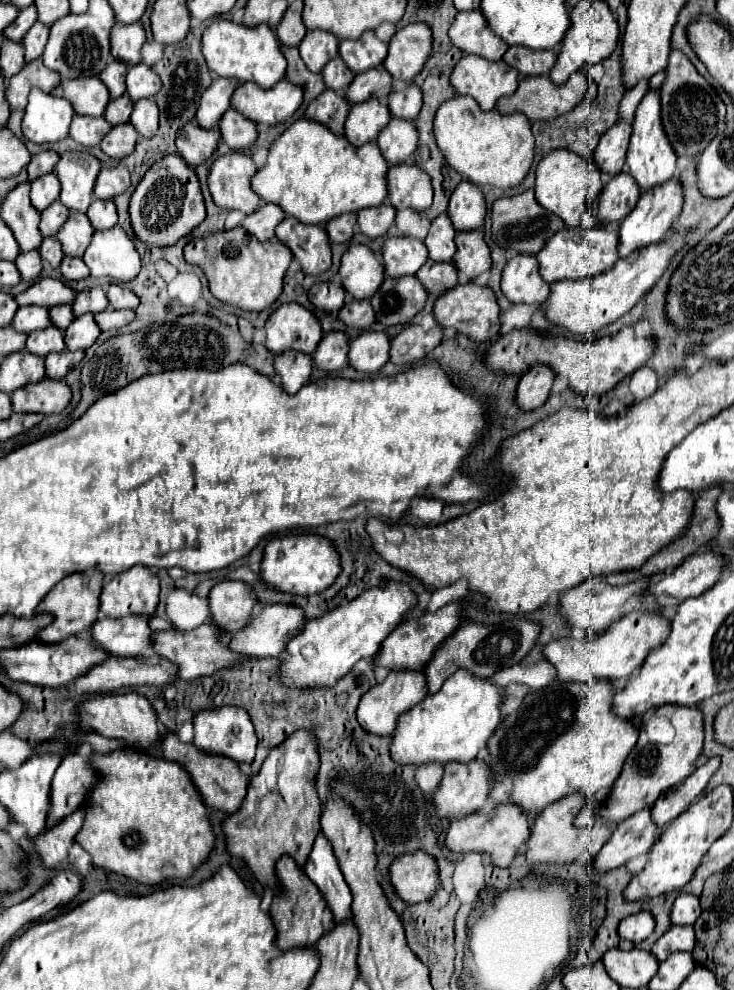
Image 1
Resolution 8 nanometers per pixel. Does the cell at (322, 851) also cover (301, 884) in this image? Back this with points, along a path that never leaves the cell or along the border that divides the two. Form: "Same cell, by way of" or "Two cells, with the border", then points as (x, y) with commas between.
Two cells, with the border (304, 866), (305, 873), (311, 878), (311, 881), (317, 887), (320, 887), (320, 890), (326, 895), (336, 924)

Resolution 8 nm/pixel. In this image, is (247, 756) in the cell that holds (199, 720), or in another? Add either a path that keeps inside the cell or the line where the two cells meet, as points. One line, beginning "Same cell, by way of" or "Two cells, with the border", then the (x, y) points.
Same cell, by way of (212, 719), (223, 748)

